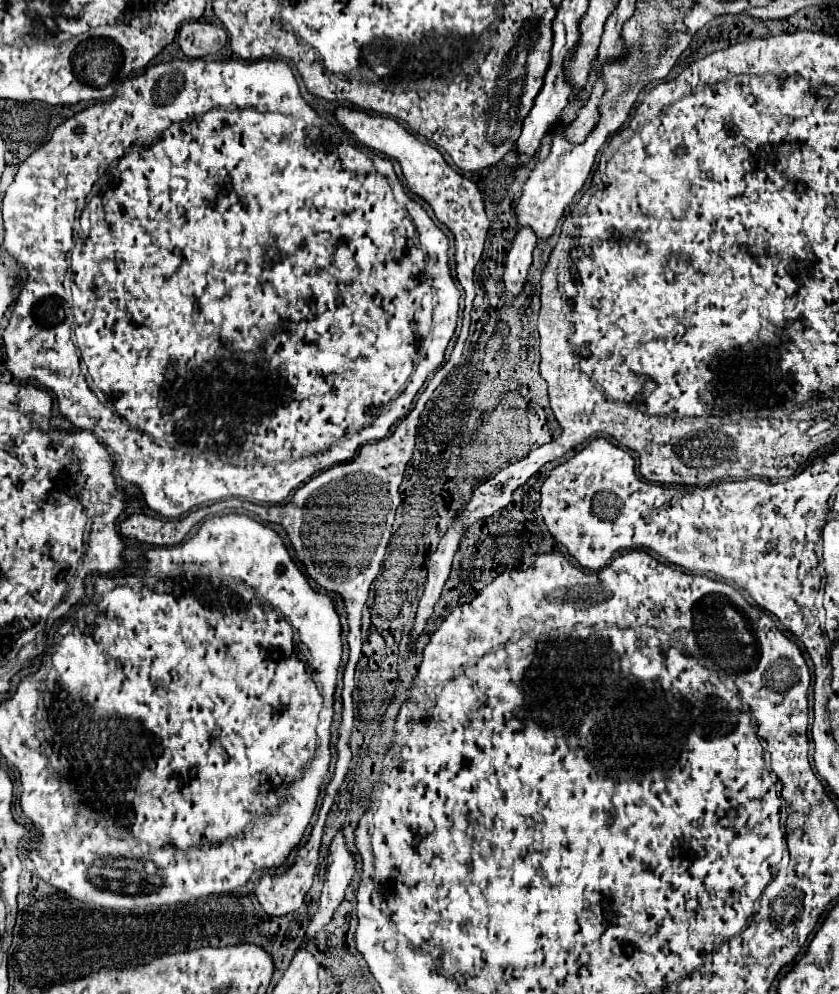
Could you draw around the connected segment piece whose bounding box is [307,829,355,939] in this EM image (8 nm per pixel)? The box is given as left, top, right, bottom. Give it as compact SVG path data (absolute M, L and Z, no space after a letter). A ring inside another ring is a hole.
M339 829L339 833L333 837L333 841L329 845L325 887L323 887L323 893L321 893L321 899L319 899L319 909L313 915L311 925L307 927L307 937L309 939L313 939L317 935L317 931L331 921L333 911L339 907L339 903L345 897L347 887L353 881L353 875L355 875L355 857L345 843L343 831ZM319 919L321 919L321 927L317 925Z

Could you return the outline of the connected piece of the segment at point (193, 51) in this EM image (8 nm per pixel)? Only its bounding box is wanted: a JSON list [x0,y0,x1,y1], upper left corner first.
[179,21,228,57]

